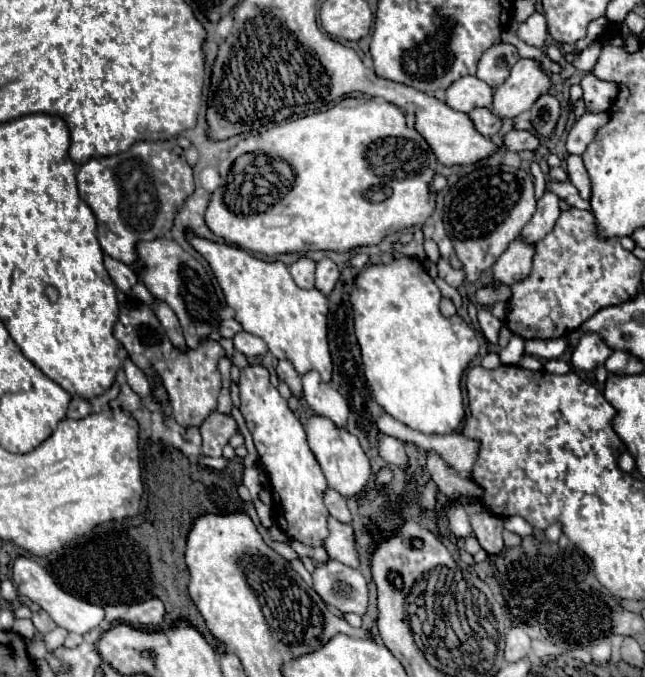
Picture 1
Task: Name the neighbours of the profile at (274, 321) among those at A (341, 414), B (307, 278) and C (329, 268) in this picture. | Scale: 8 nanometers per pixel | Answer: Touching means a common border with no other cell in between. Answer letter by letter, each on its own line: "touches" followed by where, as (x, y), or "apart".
A: touches (319, 374)
B: touches (295, 281)
C: touches (321, 292)

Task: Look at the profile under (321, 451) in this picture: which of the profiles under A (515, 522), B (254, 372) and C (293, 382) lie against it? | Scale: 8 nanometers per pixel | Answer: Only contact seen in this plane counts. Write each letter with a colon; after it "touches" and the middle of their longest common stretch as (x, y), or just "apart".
A: apart
B: touches (315, 457)
C: apart

